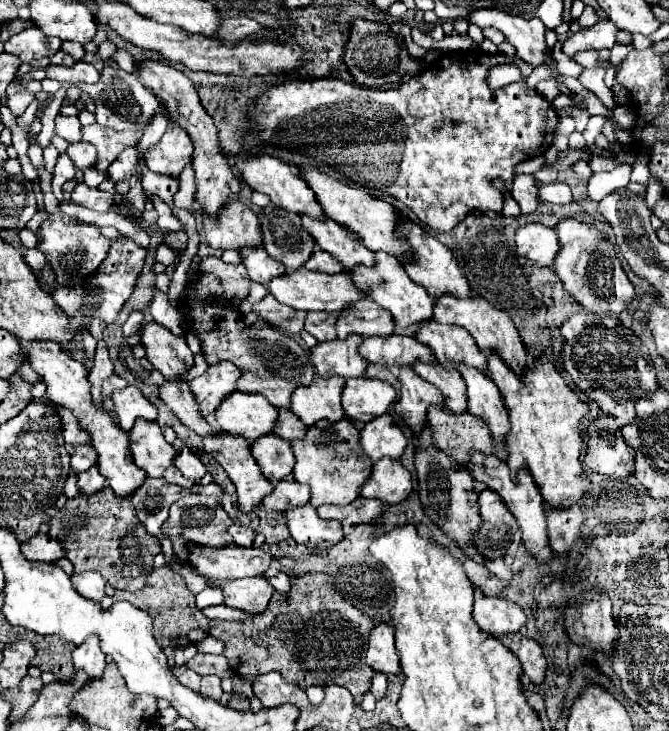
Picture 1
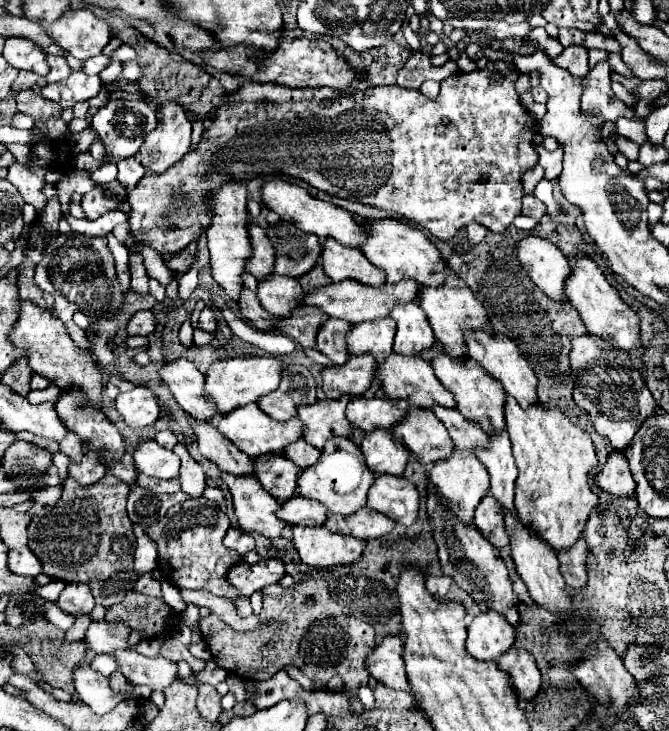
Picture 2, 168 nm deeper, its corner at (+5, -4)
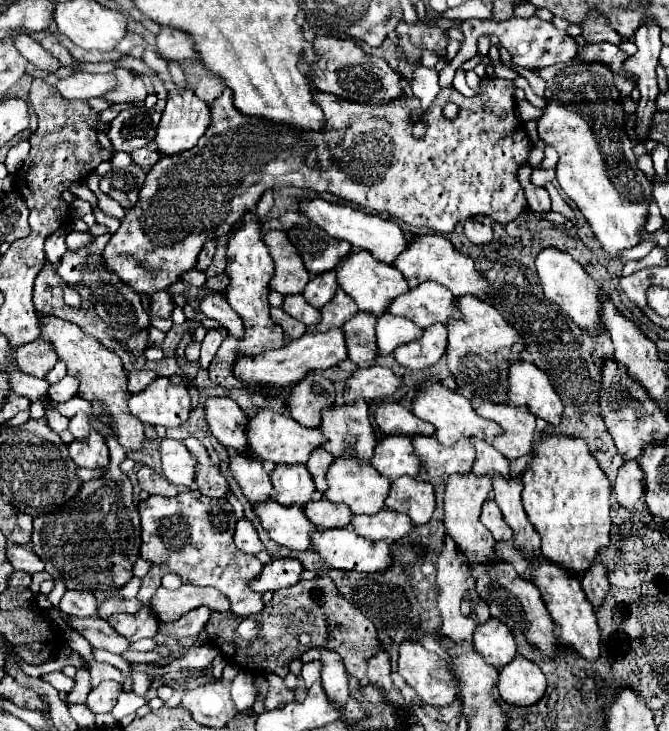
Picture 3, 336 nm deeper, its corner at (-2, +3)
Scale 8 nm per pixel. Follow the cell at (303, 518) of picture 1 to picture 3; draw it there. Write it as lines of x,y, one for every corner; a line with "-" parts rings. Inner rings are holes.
347,527
313,533
313,547
335,569
383,573
391,567
391,547
387,541
367,541

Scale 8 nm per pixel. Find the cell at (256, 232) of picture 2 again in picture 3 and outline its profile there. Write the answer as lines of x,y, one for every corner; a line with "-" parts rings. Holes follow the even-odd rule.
269,231
265,235
265,245
275,261
275,275
271,279
271,289
281,295
303,293
311,273
307,273
303,259
291,245
283,231

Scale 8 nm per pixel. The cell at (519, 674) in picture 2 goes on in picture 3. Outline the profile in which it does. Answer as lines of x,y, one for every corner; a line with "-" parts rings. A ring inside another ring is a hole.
521,655
499,669
497,689
501,699
509,705
529,707
533,703
539,703
545,687
545,675
541,673
541,669

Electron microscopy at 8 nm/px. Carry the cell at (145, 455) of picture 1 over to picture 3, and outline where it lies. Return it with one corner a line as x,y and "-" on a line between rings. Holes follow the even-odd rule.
163,439
161,443
161,461
163,461
163,475
183,487
191,487
195,483
195,467
197,461
183,445
183,441

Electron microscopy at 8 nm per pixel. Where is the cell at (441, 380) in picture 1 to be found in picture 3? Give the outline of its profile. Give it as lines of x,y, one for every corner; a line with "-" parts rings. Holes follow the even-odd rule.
473,439
473,445
477,449
477,459
473,465
473,473
477,477
495,477
495,475
501,475
505,479
511,477
509,461
491,443

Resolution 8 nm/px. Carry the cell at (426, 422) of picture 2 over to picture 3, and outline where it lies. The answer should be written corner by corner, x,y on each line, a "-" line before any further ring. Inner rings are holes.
413,437
413,447
421,465
431,477
449,477
463,475
471,471
475,461
475,447
471,441
461,439
455,447
441,445
435,437

